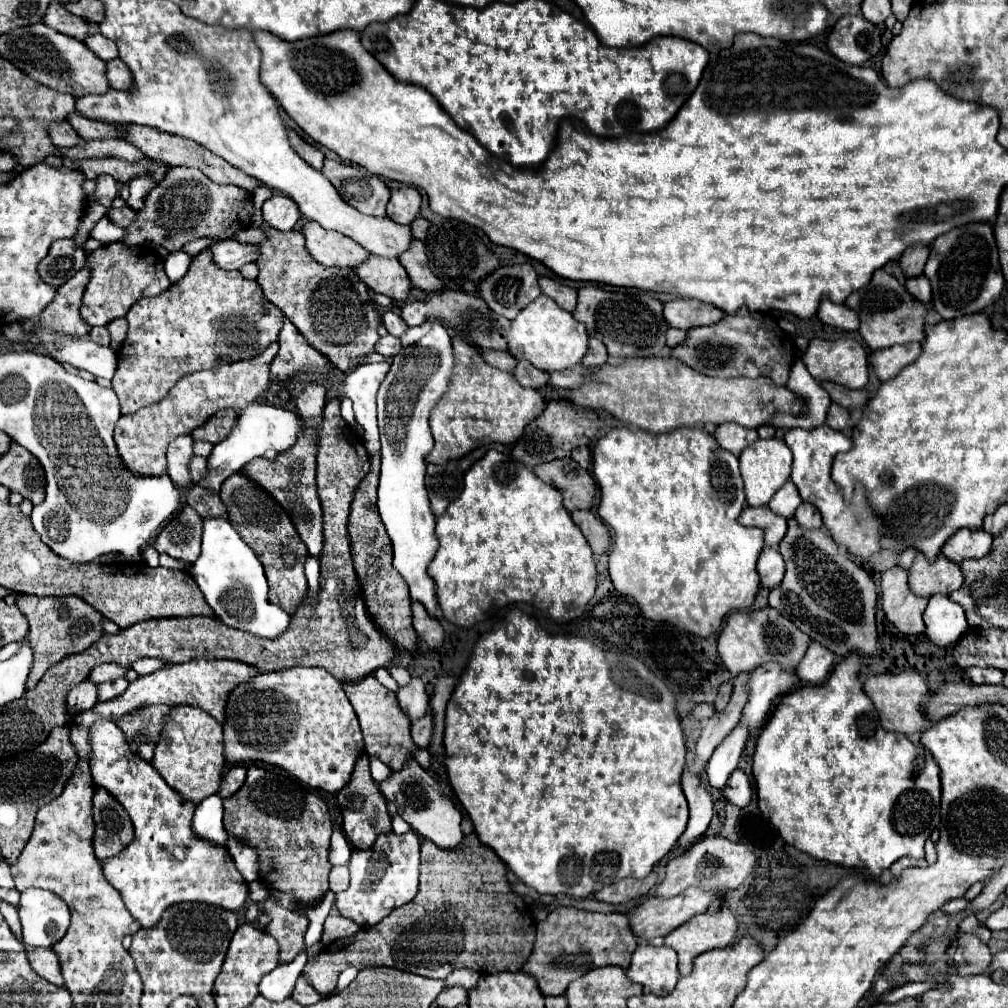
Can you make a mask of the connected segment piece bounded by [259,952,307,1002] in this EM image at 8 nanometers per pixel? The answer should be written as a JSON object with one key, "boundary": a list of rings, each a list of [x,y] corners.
{"boundary":[[[303,952],[291,964],[277,966],[269,974],[265,974],[259,982],[259,994],[273,1002],[281,1002],[281,1000],[289,998],[293,992],[293,984],[305,966],[305,958],[307,958],[307,954]]]}

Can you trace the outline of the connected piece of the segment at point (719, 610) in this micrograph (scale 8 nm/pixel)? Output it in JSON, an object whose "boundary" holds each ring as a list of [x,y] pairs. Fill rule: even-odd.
{"boundary":[[[613,428],[593,448],[593,474],[601,490],[597,512],[613,530],[609,576],[617,592],[635,598],[645,618],[669,622],[705,638],[721,628],[725,616],[753,606],[759,590],[755,562],[765,546],[763,530],[737,522],[745,508],[739,460],[719,448],[713,434],[697,428],[677,428],[665,434]]]}

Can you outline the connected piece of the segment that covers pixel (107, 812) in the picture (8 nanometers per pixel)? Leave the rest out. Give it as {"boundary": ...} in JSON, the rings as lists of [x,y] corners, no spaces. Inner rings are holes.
{"boundary":[[[97,788],[93,796],[93,848],[97,860],[119,854],[133,840],[133,824],[125,808],[105,790]]]}

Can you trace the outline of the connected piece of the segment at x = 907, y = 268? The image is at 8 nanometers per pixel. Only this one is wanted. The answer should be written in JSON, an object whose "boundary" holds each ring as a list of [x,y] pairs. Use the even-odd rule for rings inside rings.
{"boundary":[[[927,246],[909,248],[899,260],[899,268],[905,274],[905,278],[921,276],[923,274],[923,266],[927,262],[927,256],[929,256],[929,248]]]}

